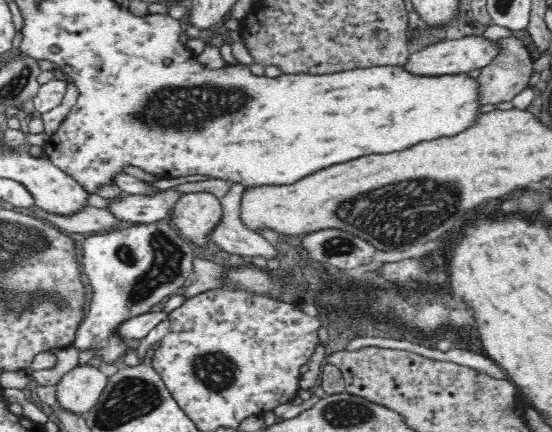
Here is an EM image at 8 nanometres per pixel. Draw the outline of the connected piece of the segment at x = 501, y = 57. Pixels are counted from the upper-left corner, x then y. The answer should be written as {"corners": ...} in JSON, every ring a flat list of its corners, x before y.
{"corners":[[516,36,499,40,501,51,477,77,481,105,511,101,524,89,531,87,533,59]]}

